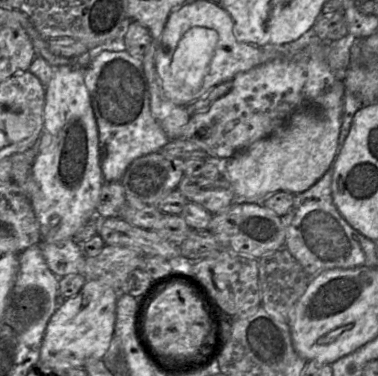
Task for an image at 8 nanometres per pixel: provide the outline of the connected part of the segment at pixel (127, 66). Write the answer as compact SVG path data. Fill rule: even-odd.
M102 50L94 53L93 56L85 69L84 81L90 95L98 128L102 175L105 182L119 182L127 167L135 159L153 152L159 152L170 139L151 113L150 92L142 58L134 57L126 50L119 52Z

